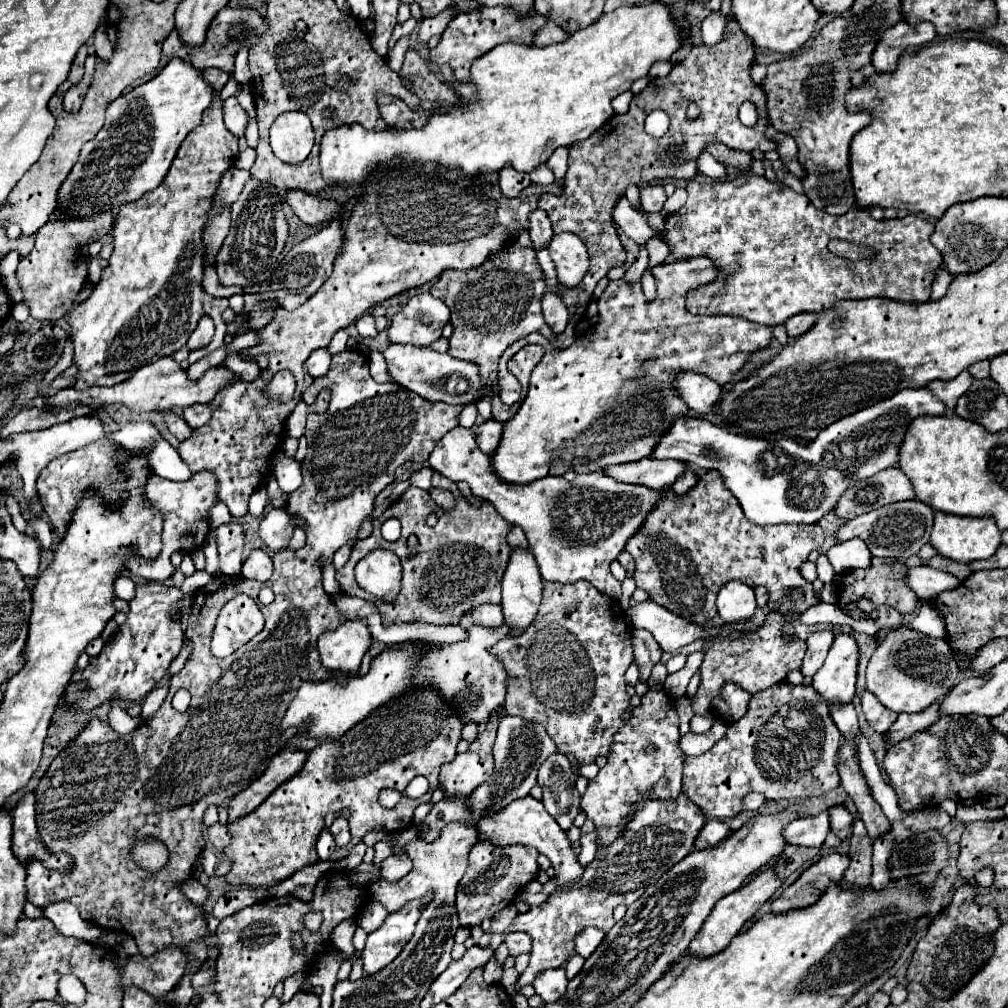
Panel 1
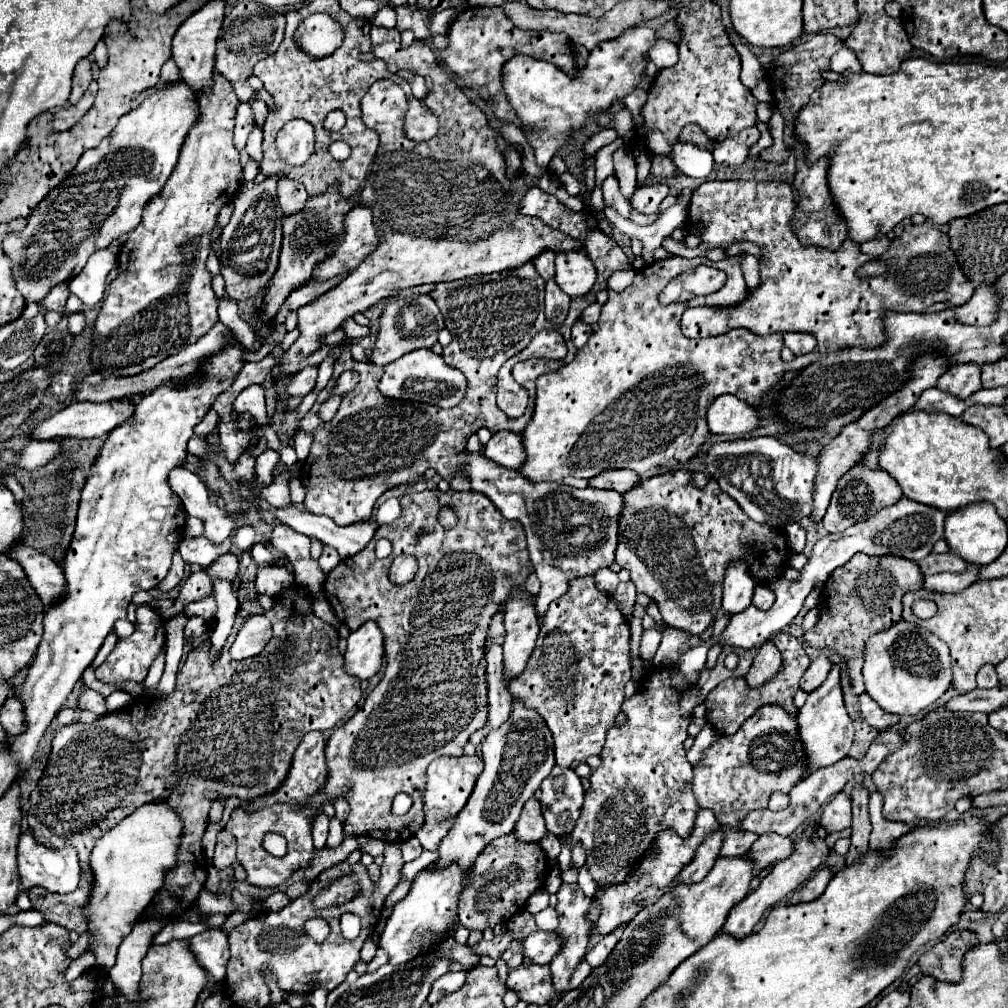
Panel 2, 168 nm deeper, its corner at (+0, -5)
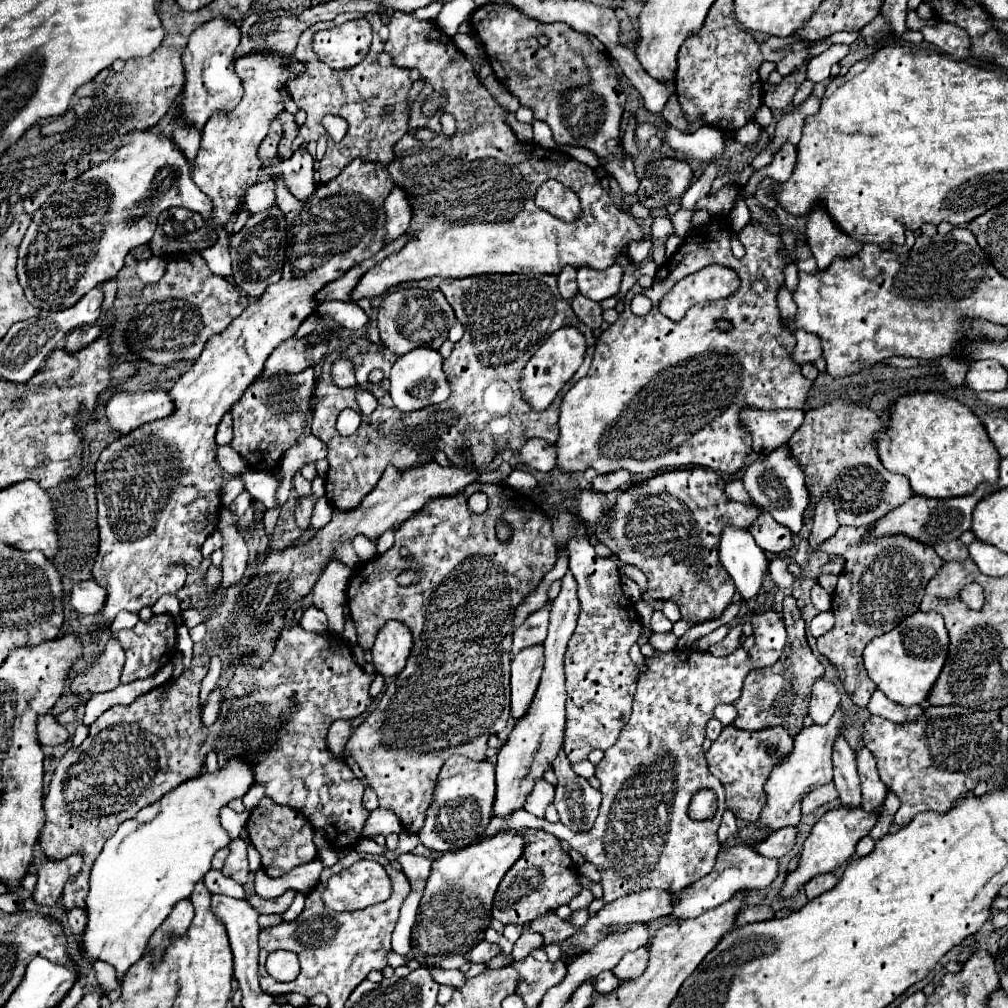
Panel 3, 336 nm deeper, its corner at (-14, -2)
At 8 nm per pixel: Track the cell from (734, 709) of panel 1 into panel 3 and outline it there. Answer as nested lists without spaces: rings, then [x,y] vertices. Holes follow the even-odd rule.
[[[787,597],[783,601],[783,619],[787,625],[787,642],[783,647],[783,653],[775,665],[765,669],[755,669],[745,677],[741,699],[735,703],[735,709],[739,713],[735,725],[747,731],[759,731],[783,725],[795,737],[795,733],[803,729],[803,719],[807,717],[811,685],[823,675],[825,667],[811,651],[805,637],[805,627],[793,627],[797,621],[801,621],[801,611],[795,605],[795,597]]]

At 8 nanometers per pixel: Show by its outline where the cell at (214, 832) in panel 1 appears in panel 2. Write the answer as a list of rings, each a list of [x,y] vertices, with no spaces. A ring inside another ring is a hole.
[[[221,830],[217,834],[217,846],[215,846],[213,864],[217,868],[229,868],[231,864],[235,864],[235,850],[237,850],[237,840],[233,840],[233,836],[229,832]]]

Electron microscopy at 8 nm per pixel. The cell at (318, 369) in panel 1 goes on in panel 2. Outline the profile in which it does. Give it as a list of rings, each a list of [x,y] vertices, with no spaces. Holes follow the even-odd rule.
[[[305,366],[301,372],[293,376],[293,380],[285,386],[285,392],[291,396],[303,396],[313,390],[317,380],[317,366]]]

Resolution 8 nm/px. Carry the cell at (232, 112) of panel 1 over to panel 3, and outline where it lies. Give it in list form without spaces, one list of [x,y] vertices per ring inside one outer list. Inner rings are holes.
[[[275,119],[275,121],[271,123],[269,135],[267,135],[267,137],[263,139],[263,143],[259,145],[259,159],[261,159],[261,161],[273,159],[273,157],[277,155],[277,145],[279,145],[281,137],[283,137],[283,125]]]

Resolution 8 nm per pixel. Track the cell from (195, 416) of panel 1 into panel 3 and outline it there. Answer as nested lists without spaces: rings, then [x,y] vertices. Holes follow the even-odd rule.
[[[227,413],[217,429],[217,445],[229,445],[231,437],[233,437],[233,421],[231,421],[231,413]]]

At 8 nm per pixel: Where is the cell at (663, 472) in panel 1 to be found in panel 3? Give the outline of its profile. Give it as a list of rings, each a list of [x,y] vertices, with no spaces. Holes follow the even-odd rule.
[[[615,471],[615,473],[597,475],[591,481],[591,485],[593,485],[593,489],[599,489],[601,493],[617,491],[617,489],[623,489],[625,485],[631,485],[631,473],[629,471]]]

